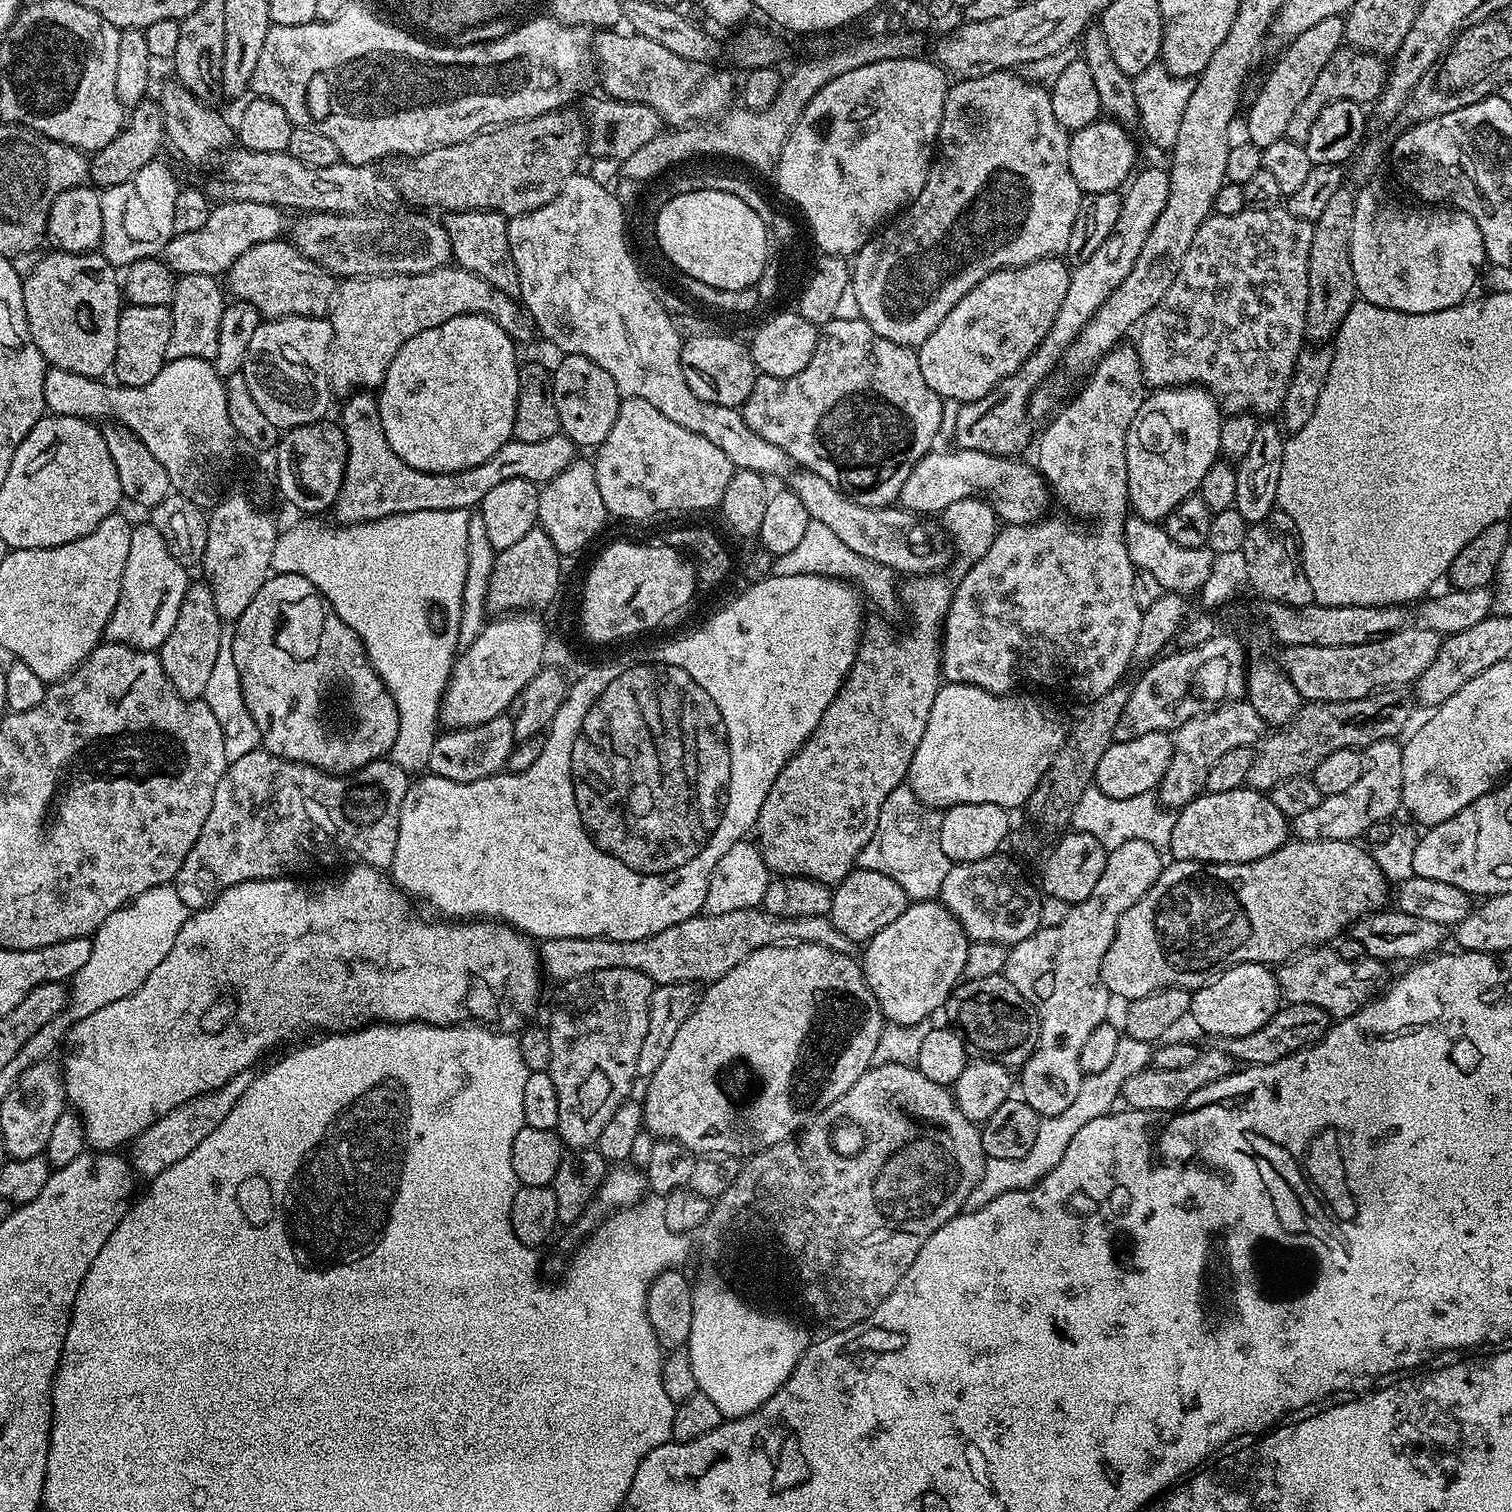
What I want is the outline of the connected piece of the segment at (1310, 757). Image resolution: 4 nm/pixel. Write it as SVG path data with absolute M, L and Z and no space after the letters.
M1385 690L1346 702L1305 703L1289 724L1263 737L1260 753L1257 751L1253 755L1248 770L1247 787L1268 794L1274 786L1278 786L1278 782L1295 776L1307 777L1318 762L1322 762L1326 754L1334 754L1334 750L1364 750L1379 740L1399 737L1399 732L1408 724L1408 708L1400 694L1396 690Z

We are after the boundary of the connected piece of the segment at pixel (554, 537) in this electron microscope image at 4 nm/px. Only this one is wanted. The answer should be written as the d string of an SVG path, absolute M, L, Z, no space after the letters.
M572 460L562 474L558 474L539 489L536 501L536 519L539 527L548 535L561 557L568 558L580 552L604 528L609 519L608 511L598 494L596 469L584 460Z

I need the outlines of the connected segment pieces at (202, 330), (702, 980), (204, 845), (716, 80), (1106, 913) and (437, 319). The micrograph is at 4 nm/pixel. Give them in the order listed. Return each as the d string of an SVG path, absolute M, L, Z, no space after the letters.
M206 274L180 276L174 286L174 298L170 305L172 325L170 343L166 346L168 359L198 358L211 362L218 354L218 326L222 324L225 303L226 292L217 277Z
M763 907L734 910L733 913L710 916L697 914L686 922L675 924L645 940L605 940L602 936L582 938L554 938L543 941L538 948L538 959L543 975L557 980L563 986L573 980L581 980L598 970L629 968L646 974L653 985L701 984L707 986L721 980L738 962L742 962L754 950L771 944L791 945L793 942L826 946L826 950L857 951L857 941L846 938L842 930L832 925L827 915L806 916L803 914L775 916L763 912Z
M267 750L248 753L229 763L214 790L214 802L210 806L210 814L206 814L206 826L202 826L198 842L190 846L190 854L186 854L186 862L182 862L176 875L174 887L178 898L182 898L189 910L199 910L209 903L217 890L246 880L280 878L285 875L284 868L302 867L304 860L300 855L303 852L312 856L321 852L332 860L349 856L352 862L387 869L398 846L398 822L402 814L402 798L406 798L410 783L409 773L385 758L351 773L345 784L340 780L343 779L339 775L308 764L297 764L294 760L283 760Z
M600 30L590 40L599 75L600 72L604 75L605 97L650 106L650 110L660 115L661 121L668 123L669 120L672 126L692 126L728 112L732 104L730 73L712 68L716 66L678 58L678 54L666 50L666 46L658 46L658 42L650 42L645 36L623 36L618 31Z
M1134 840L1124 842L1117 849L1109 851L1106 858L1106 870L1102 870L1102 878L1098 878L1098 886L1090 890L1090 898L1080 904L1069 907L1066 919L1053 928L1039 928L1032 936L1008 948L1008 957L1004 967L1005 976L1026 998L1035 1017L1040 1021L1040 1037L1036 1043L1034 1054L1018 1072L1018 1092L1038 1115L1043 1117L1062 1115L1074 1103L1081 1093L1082 1080L1086 1068L1082 1061L1085 1059L1083 1048L1091 1034L1099 1024L1109 1019L1108 1000L1110 994L1100 977L1102 958L1106 950L1110 950L1110 942L1114 942L1114 934L1118 926L1118 918L1134 906L1154 886L1154 882L1164 871L1165 861L1160 861L1161 849L1156 848L1150 841Z
M445 266L435 268L433 272L426 274L414 274L413 276L369 276L367 278L348 278L337 287L336 295L333 299L330 309L330 319L332 322L332 348L328 351L328 382L337 397L347 398L357 390L376 390L384 383L386 378L386 370L390 366L390 362L394 362L394 354L398 354L398 350L402 350L402 346L406 342L410 342L410 338L414 338L418 334L422 334L422 330L430 330L434 326L442 326L442 322L450 322L450 318L458 318L466 314L478 314L479 316L491 316L493 320L498 322L498 326L502 326L502 330L506 330L506 334L511 336L513 341L528 340L534 336L534 325L526 315L523 307L513 297L506 296L496 288L491 288L482 278L478 278L472 272L459 266Z

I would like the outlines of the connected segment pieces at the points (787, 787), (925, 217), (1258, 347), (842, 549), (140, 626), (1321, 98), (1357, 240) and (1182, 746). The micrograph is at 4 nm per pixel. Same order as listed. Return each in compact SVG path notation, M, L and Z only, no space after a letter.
M929 574L917 576L909 579L909 584L903 585L902 592L908 595L908 612L912 615L912 629L905 634L904 640L892 628L887 628L884 624L872 624L863 629L858 641L856 650L856 660L852 663L852 668L844 679L844 685L840 687L840 693L834 698L822 714L818 726L812 731L809 738L786 762L786 766L778 774L774 786L770 786L770 794L766 794L766 802L762 802L762 810L756 819L755 835L760 835L758 843L759 856L772 874L779 874L781 877L804 876L813 878L826 878L824 876L836 876L843 878L857 867L859 852L870 842L871 836L878 826L879 811L886 801L886 796L896 787L905 783L908 775L908 767L914 758L914 750L918 750L918 742L922 742L922 734L926 730L926 722L930 718L930 706L934 706L936 692L942 687L942 673L940 670L940 650L942 647L942 629L944 619L948 616L948 611L952 605L952 593L954 591L953 581L948 581L944 574Z
M988 70L983 74L977 74L967 78L960 78L949 87L946 98L944 99L944 109L942 110L942 126L940 127L940 135L938 137L938 151L935 153L932 161L932 168L928 171L926 178L926 186L922 186L922 194L918 194L918 198L914 198L907 208L903 209L887 226L881 227L871 238L860 247L860 251L856 253L850 264L850 290L854 294L854 298L858 298L858 310L860 311L860 319L865 320L878 334L882 334L882 338L890 338L890 342L898 342L904 344L907 348L913 350L919 349L922 342L926 342L926 338L930 338L930 334L934 334L934 330L938 330L938 322L942 322L942 318L946 318L946 314L950 314L950 310L954 310L954 306L974 288L978 286L978 282L982 282L982 278L986 278L991 272L997 272L1003 268L1017 268L1018 266L1026 266L1035 260L1041 260L1047 256L1059 257L1061 254L1067 253L1068 243L1070 242L1070 230L1074 230L1074 218L1078 218L1078 206L1082 199L1082 193L1078 182L1074 182L1074 174L1070 174L1070 162L1068 161L1068 141L1069 133L1058 122L1058 118L1054 118L1054 106L1052 105L1052 93L1047 87L1041 86L1039 83L1033 82L1023 75L1017 74L1012 70Z
M1283 207L1270 210L1248 208L1238 214L1217 216L1215 214L1203 220L1200 229L1194 234L1194 242L1186 250L1186 258L1182 258L1182 266L1178 266L1178 274L1174 274L1174 283L1166 290L1162 302L1154 306L1140 321L1138 333L1140 341L1134 347L1140 359L1140 373L1144 376L1145 385L1153 389L1179 388L1181 386L1199 386L1205 388L1220 408L1221 413L1229 416L1251 414L1257 418L1268 418L1271 412L1279 413L1284 407L1286 390L1296 369L1296 360L1300 357L1306 344L1304 327L1306 326L1306 306L1308 305L1308 259L1310 258L1310 242L1312 241L1312 224L1302 218L1294 218Z
M809 520L802 542L798 542L798 546L790 550L790 554L775 557L774 564L774 572L778 576L831 576L833 580L851 582L862 589L867 599L869 596L870 599L876 600L880 608L890 607L896 598L896 592L898 596L898 573L895 569L887 568L878 562L870 562L862 558L862 554L854 554L850 546L842 543L831 530L816 520Z
M151 522L133 527L130 538L130 554L126 558L126 570L122 574L122 590L118 594L118 606L108 619L106 636L111 643L140 648L144 652L159 650L170 638L174 624L182 617L180 607L190 583L189 569L179 564L166 550L162 534L154 530Z
M1341 46L1330 58L1330 62L1322 66L1322 74L1318 74L1314 86L1310 86L1310 94L1306 94L1298 110L1294 110L1294 115L1290 117L1290 122L1286 126L1284 139L1303 145L1306 138L1310 138L1310 126L1314 126L1314 118L1318 118L1318 114L1322 114L1322 110L1330 106L1330 102L1349 100L1355 104L1367 105L1383 92L1387 79L1388 68L1379 55L1351 46Z
M1372 188L1356 192L1350 262L1359 299L1386 310L1430 314L1462 304L1473 295L1472 287L1480 276L1480 267L1486 264L1482 230L1478 230L1474 218L1451 206L1420 207L1424 208L1403 208L1400 204L1387 204L1380 200L1379 194Z
M1244 698L1229 700L1221 708L1190 718L1190 722L1177 728L1172 736L1172 754L1158 785L1160 803L1172 810L1183 808L1205 791L1206 774L1210 774L1210 766L1214 766L1214 762L1218 762L1226 750L1248 748L1252 743L1255 745L1265 732L1266 725L1262 718L1258 718L1254 708Z

